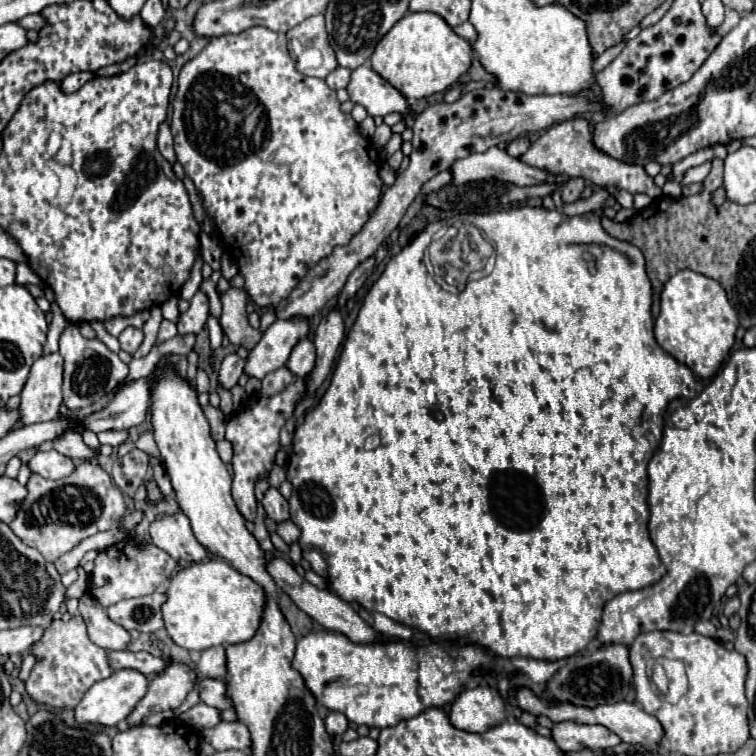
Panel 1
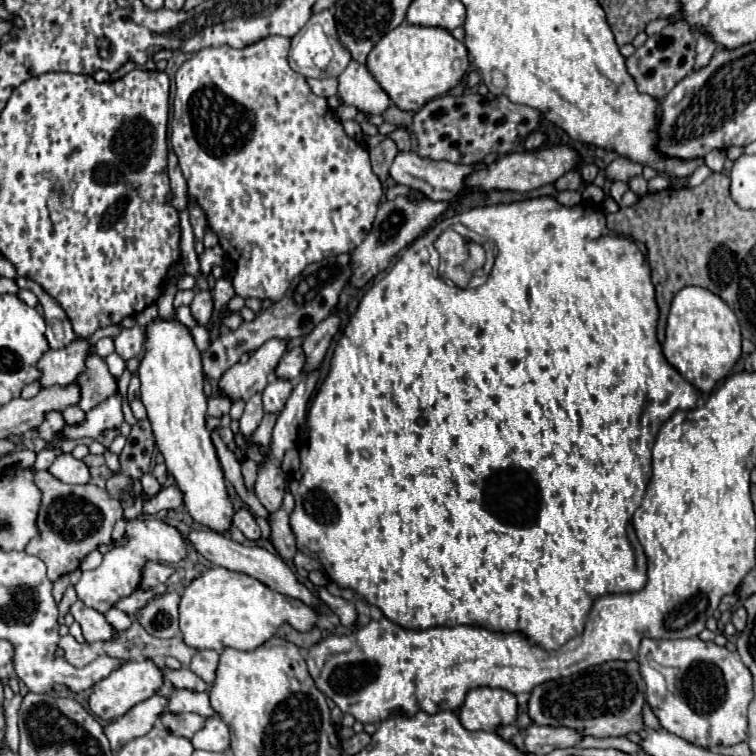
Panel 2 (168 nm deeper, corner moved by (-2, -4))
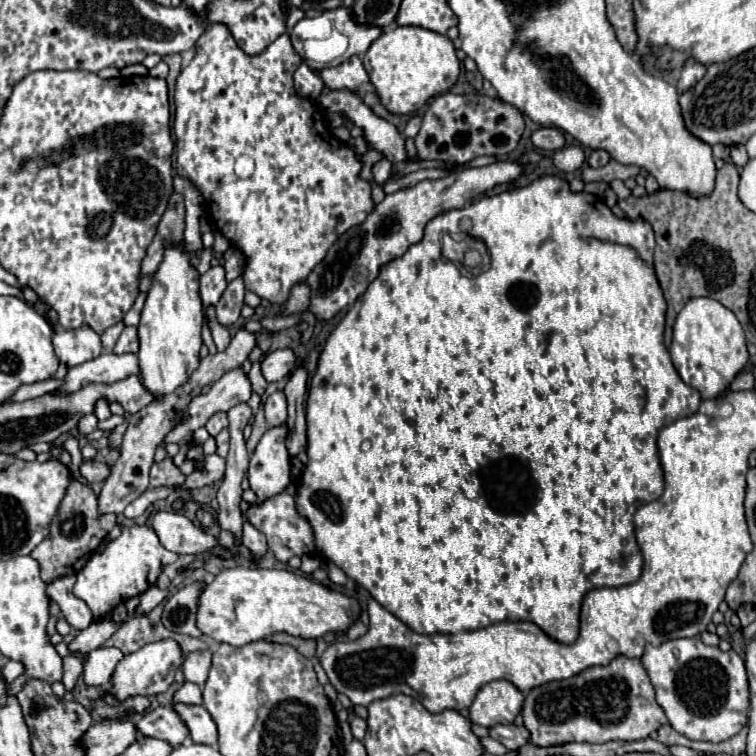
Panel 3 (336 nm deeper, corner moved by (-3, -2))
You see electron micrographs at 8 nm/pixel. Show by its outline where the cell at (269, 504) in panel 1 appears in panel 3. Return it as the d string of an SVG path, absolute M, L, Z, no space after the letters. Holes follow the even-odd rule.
M287 425L267 429L249 461L249 483L261 501L279 495L279 491L291 485L291 463L285 441Z

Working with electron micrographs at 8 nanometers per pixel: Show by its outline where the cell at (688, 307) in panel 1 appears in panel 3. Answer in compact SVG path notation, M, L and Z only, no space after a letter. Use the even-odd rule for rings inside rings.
M695 297L685 303L673 325L669 353L681 379L695 387L703 399L717 399L749 359L743 327L735 313L711 297Z

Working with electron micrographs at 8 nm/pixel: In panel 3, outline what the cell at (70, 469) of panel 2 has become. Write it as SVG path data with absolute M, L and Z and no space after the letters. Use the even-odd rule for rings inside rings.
M83 461L79 473L87 483L101 483L109 477L109 467L99 461Z

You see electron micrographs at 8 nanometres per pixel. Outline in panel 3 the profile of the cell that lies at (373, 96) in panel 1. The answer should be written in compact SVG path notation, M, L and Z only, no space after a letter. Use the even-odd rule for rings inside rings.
M351 57L343 61L339 67L329 67L319 71L321 79L329 89L345 89L351 93L359 93L359 87L369 83L369 75L363 69L363 63L359 57Z

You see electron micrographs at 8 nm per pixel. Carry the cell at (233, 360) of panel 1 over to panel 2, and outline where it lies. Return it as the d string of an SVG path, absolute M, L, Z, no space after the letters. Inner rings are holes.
M212 395L212 397L208 399L208 415L220 419L222 415L226 415L226 413L230 411L230 405L232 405L232 401L230 401L228 397Z

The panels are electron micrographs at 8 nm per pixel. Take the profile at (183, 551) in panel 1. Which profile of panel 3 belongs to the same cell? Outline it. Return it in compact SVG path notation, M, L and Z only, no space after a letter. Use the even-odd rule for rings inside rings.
M131 525L123 529L121 537L111 541L101 555L95 553L87 561L87 565L77 573L77 583L73 587L73 593L89 605L95 621L101 621L103 615L113 611L117 605L125 603L135 595L141 595L143 591L147 591L147 587L155 585L161 567L175 563L177 559L179 555L167 551L159 543L159 537L155 535L155 531L151 531L151 527Z

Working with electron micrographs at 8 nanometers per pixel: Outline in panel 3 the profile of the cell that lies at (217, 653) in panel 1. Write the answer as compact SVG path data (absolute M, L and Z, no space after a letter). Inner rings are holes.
M207 649L205 651L189 653L187 659L185 659L185 663L183 663L185 681L191 681L191 683L203 687L205 681L207 681L209 667L211 667L211 653Z

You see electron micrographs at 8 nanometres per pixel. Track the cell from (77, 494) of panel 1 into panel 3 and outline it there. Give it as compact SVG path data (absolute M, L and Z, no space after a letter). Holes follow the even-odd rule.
M71 479L65 497L59 503L59 511L57 511L55 519L51 521L47 539L43 539L31 551L31 557L37 559L41 565L41 579L45 583L51 583L65 575L77 575L83 569L83 565L87 563L87 559L95 553L99 543L113 529L117 515L99 515L97 501L99 501L99 497L95 495L95 491L89 485L83 485L77 479Z

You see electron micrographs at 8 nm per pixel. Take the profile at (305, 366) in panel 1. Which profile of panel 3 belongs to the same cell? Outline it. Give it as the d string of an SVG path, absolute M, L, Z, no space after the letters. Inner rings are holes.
M277 349L265 355L263 363L261 363L261 371L263 377L271 383L271 381L283 381L287 375L291 375L291 371L297 367L297 357L291 349Z

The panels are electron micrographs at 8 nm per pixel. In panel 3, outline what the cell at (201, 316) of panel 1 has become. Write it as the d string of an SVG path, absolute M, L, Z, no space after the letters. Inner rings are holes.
M221 265L211 267L205 275L199 279L199 297L203 301L203 307L211 307L219 301L221 293L225 291L227 281L225 281L225 269Z

